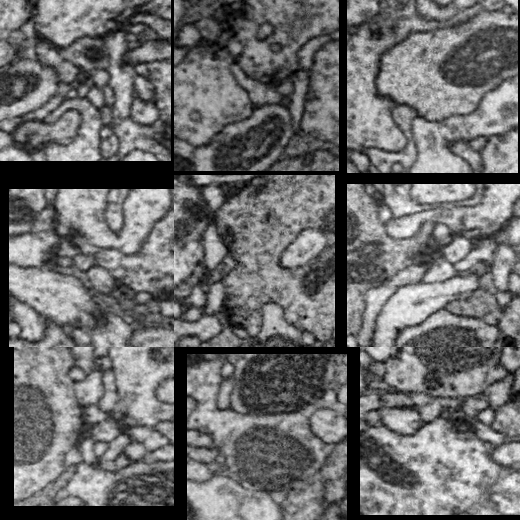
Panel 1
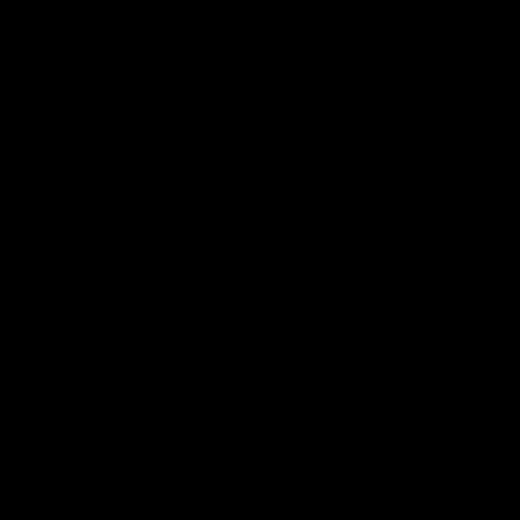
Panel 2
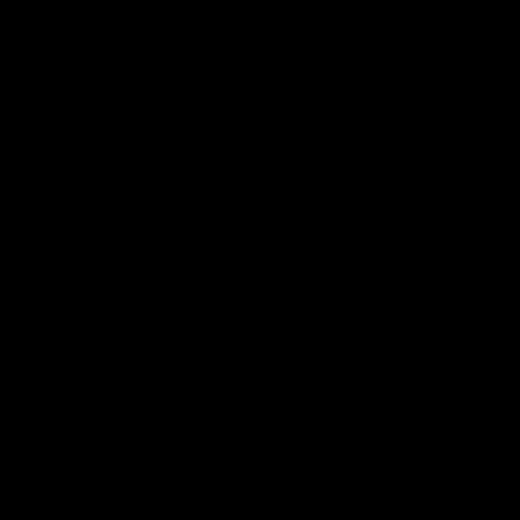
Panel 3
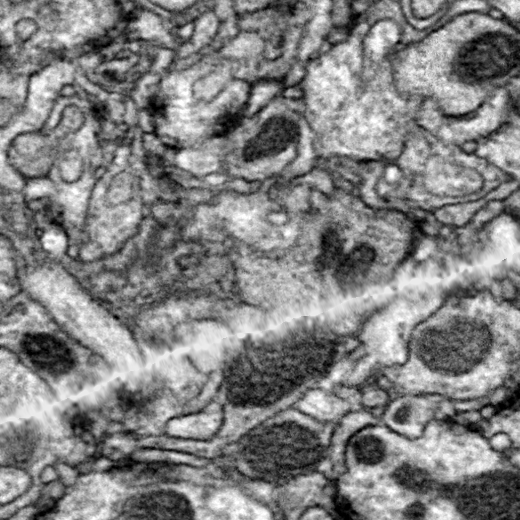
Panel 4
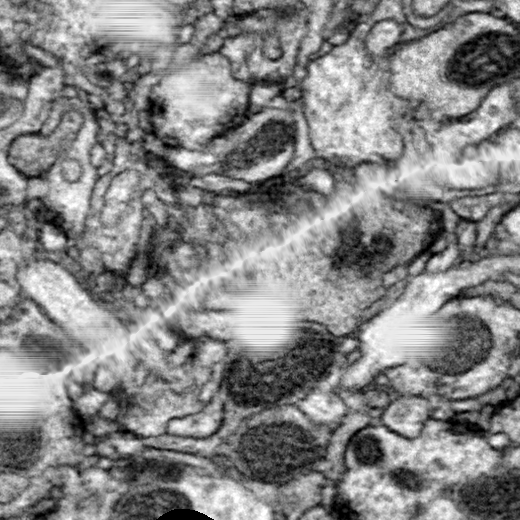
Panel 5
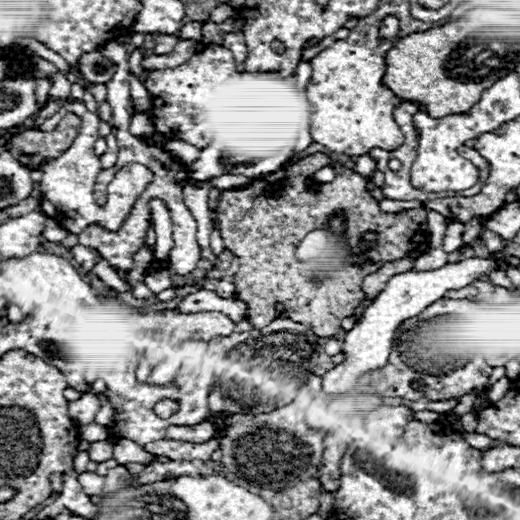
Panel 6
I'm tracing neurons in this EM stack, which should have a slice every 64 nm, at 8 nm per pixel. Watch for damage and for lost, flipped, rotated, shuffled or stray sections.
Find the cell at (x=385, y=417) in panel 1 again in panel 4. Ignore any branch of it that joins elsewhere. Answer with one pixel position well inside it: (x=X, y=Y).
(x=409, y=415)

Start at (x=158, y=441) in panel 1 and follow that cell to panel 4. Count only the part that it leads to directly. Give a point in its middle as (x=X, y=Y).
(x=124, y=443)

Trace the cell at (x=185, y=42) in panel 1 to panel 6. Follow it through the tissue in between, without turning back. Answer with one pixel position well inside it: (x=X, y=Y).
(x=191, y=30)

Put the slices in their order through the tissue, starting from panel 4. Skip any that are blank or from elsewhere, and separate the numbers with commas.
4, 5, 6, 1

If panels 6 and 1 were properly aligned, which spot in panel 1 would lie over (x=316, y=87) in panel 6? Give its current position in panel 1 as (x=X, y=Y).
(x=314, y=87)

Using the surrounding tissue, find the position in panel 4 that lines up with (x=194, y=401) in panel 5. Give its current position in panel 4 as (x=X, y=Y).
(x=194, y=402)

